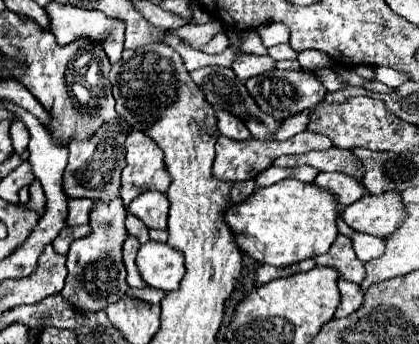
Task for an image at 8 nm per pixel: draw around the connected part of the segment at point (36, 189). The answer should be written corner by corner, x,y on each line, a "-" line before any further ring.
33,181
29,185
29,203
27,203
27,207
29,209
35,209
39,213
45,211
45,193
43,193
39,181

